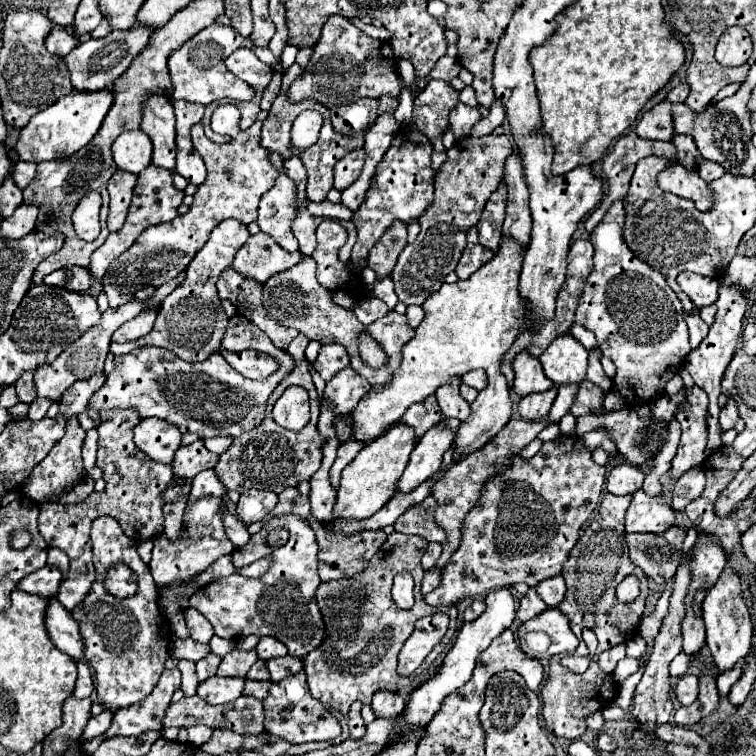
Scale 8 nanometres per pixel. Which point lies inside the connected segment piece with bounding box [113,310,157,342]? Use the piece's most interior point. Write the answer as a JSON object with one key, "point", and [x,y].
{"point":[140,325]}

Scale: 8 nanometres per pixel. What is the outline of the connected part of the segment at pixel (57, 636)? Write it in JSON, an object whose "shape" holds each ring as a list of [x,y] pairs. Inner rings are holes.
{"shape":[[[49,600],[49,608],[47,608],[47,616],[45,616],[45,624],[47,624],[47,632],[51,636],[51,640],[55,642],[55,646],[69,654],[73,660],[81,660],[83,658],[83,638],[79,632],[79,624],[71,618],[71,612],[67,612],[63,606],[59,606],[57,600]]]}

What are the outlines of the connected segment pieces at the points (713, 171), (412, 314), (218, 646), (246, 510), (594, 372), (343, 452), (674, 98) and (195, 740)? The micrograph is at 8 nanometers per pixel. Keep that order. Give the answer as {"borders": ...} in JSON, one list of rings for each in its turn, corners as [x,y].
{"borders":[[[[703,160],[699,164],[699,170],[697,172],[705,178],[705,182],[713,182],[713,180],[717,180],[717,178],[721,178],[725,174],[723,166],[719,166],[717,162],[709,162],[709,160]]],[[[409,306],[407,308],[407,320],[411,328],[417,328],[423,322],[423,308],[421,306]]],[[[214,635],[209,641],[209,645],[213,653],[223,658],[235,648],[235,640],[223,639]]],[[[247,490],[247,492],[241,494],[241,498],[237,502],[237,516],[245,524],[257,522],[275,508],[275,502],[277,502],[277,496],[273,492]]],[[[595,350],[595,352],[591,352],[589,354],[589,370],[587,370],[587,380],[591,380],[595,386],[599,386],[603,392],[609,392],[611,390],[611,386],[613,386],[613,382],[611,382],[611,378],[607,378],[605,376],[605,372],[603,372],[603,368],[601,368],[601,352],[599,350]]],[[[349,440],[349,442],[345,442],[339,450],[337,450],[337,458],[335,458],[335,462],[333,462],[333,466],[331,466],[331,472],[329,472],[329,480],[331,480],[331,484],[337,488],[339,486],[339,480],[341,480],[341,472],[343,472],[343,468],[355,458],[355,454],[363,448],[365,444],[355,444],[355,440]]],[[[681,84],[681,86],[677,86],[677,88],[673,88],[673,90],[669,92],[667,100],[669,100],[671,104],[681,104],[681,102],[687,100],[687,94],[689,94],[689,86],[687,86],[687,84]]],[[[193,726],[193,728],[187,728],[189,744],[193,744],[193,746],[201,746],[203,742],[207,742],[207,740],[209,740],[211,732],[213,732],[213,730],[207,726]]]]}

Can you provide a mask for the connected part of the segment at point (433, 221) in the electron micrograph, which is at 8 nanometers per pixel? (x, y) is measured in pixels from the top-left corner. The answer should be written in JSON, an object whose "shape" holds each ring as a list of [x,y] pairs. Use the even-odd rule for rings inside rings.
{"shape":[[[493,134],[481,138],[461,138],[451,150],[447,150],[447,160],[441,164],[435,176],[435,200],[417,218],[421,232],[413,244],[407,244],[403,248],[391,272],[395,292],[403,304],[423,304],[429,294],[441,288],[445,276],[455,270],[467,246],[465,232],[479,222],[487,198],[503,180],[505,160],[511,156],[511,152],[511,140],[507,136]]]}

